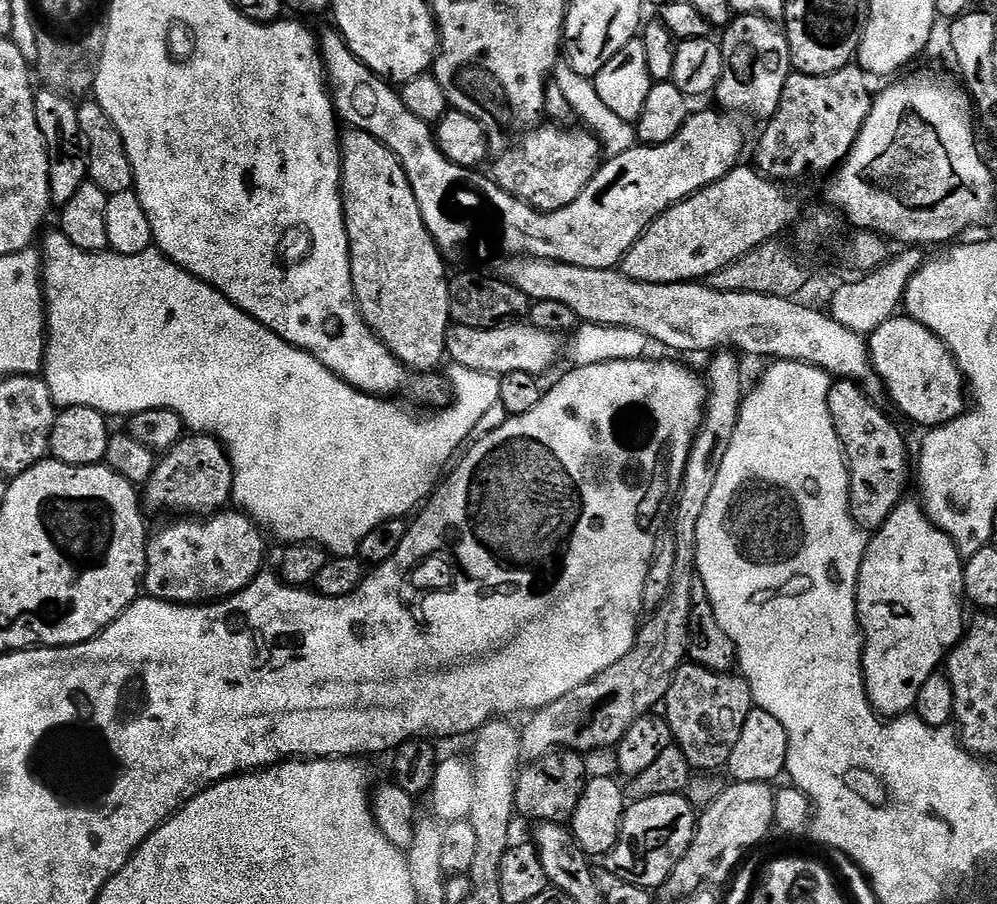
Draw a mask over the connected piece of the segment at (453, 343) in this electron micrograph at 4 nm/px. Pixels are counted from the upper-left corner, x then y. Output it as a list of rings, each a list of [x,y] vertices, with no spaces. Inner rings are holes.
[[[517,322],[505,328],[471,328],[452,324],[446,334],[444,351],[452,364],[466,366],[469,370],[482,370],[495,376],[515,372],[541,374],[556,360],[556,351],[561,351],[561,337],[554,332],[538,330],[533,324]]]

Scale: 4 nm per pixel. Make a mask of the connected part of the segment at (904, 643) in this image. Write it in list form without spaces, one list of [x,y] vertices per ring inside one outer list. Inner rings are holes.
[[[905,498],[900,501],[899,506],[886,518],[886,522],[880,528],[871,533],[868,549],[862,558],[862,566],[858,574],[856,583],[856,612],[860,616],[860,630],[865,639],[864,641],[864,685],[866,694],[872,708],[884,718],[895,718],[897,716],[907,716],[915,709],[918,702],[918,690],[926,686],[926,678],[937,675],[936,668],[945,663],[946,657],[957,644],[960,643],[960,637],[966,631],[966,616],[964,620],[964,608],[966,601],[964,599],[964,560],[960,552],[956,549],[956,544],[945,534],[941,528],[934,526],[930,518],[924,512],[924,506],[916,498]]]

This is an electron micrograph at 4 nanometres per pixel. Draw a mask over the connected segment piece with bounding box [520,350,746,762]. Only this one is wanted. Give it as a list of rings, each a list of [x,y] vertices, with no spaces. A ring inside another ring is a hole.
[[[720,350],[712,358],[706,375],[704,416],[700,419],[700,426],[693,435],[692,446],[682,466],[684,477],[680,480],[680,493],[676,496],[676,509],[672,512],[670,542],[674,546],[674,570],[670,592],[651,613],[652,617],[643,621],[630,654],[626,654],[622,662],[614,662],[610,670],[602,670],[602,674],[578,686],[578,690],[570,690],[570,694],[562,694],[562,698],[550,702],[550,706],[531,713],[532,721],[523,725],[520,733],[520,754],[525,761],[537,760],[553,750],[588,754],[591,748],[611,749],[616,746],[636,719],[651,713],[663,701],[674,674],[688,660],[690,606],[694,586],[698,582],[698,518],[702,518],[710,490],[714,490],[718,466],[726,454],[726,446],[730,446],[734,426],[740,417],[740,406],[746,395],[746,387],[740,381],[741,357],[735,351]]]

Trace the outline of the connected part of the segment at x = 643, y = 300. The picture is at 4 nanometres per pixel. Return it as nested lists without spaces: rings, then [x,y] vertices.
[[[516,258],[511,263],[512,269],[506,273],[506,279],[509,284],[525,292],[529,301],[562,302],[562,306],[570,306],[570,310],[574,310],[577,321],[585,324],[609,324],[633,328],[647,336],[649,341],[656,343],[657,340],[658,343],[665,344],[676,352],[711,353],[713,350],[731,346],[745,357],[776,356],[772,358],[780,362],[810,364],[814,368],[823,368],[833,378],[855,380],[873,402],[885,399],[884,384],[872,370],[867,339],[861,333],[842,326],[842,322],[835,320],[827,311],[819,312],[816,308],[796,304],[798,302],[795,299],[767,296],[764,293],[719,292],[708,288],[704,282],[644,284],[641,280],[631,280],[620,270],[570,266],[557,260]]]

